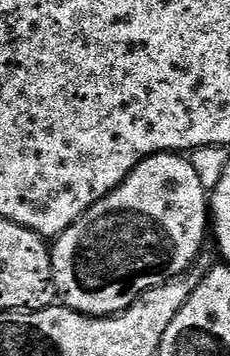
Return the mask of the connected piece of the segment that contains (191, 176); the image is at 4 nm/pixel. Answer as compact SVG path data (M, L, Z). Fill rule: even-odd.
M178 153L150 155L140 165L136 165L136 169L132 169L132 173L128 173L128 177L124 182L116 189L112 189L112 193L108 193L108 197L96 201L96 205L92 205L92 209L84 212L63 235L53 240L50 260L54 270L54 290L65 306L78 311L81 315L92 315L95 317L119 315L121 311L127 311L137 301L141 292L152 287L158 287L162 283L167 283L169 279L179 278L195 266L194 258L201 253L206 239L208 243L209 217L208 192L204 189L204 185L200 185L200 176L196 173L196 169L192 169L189 158L183 157Z

